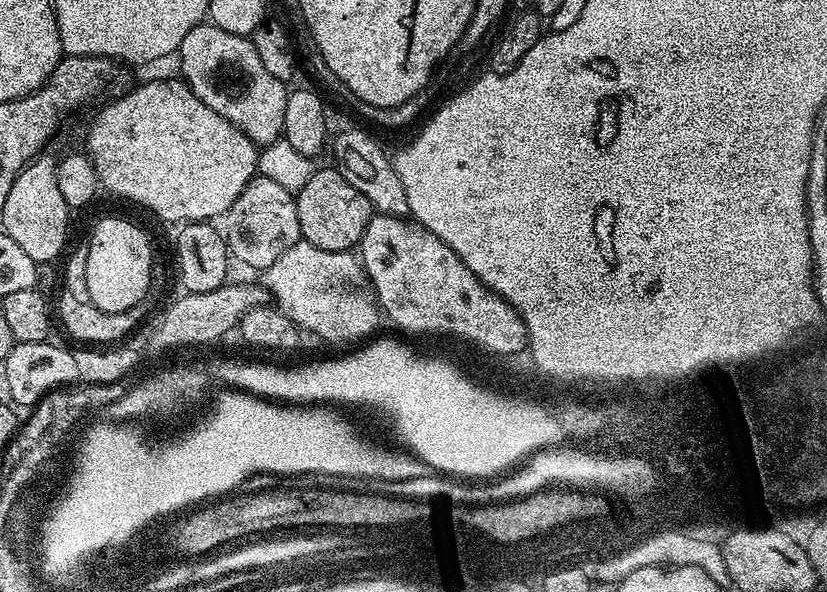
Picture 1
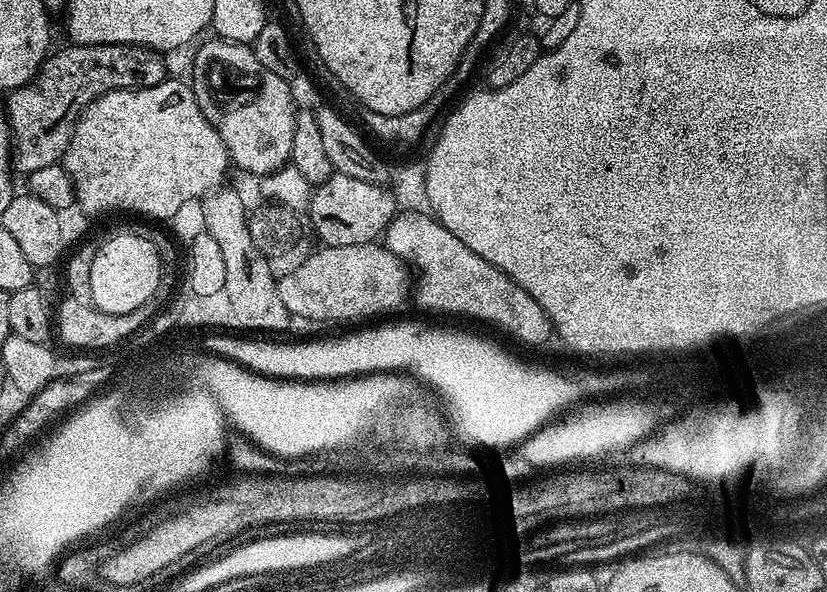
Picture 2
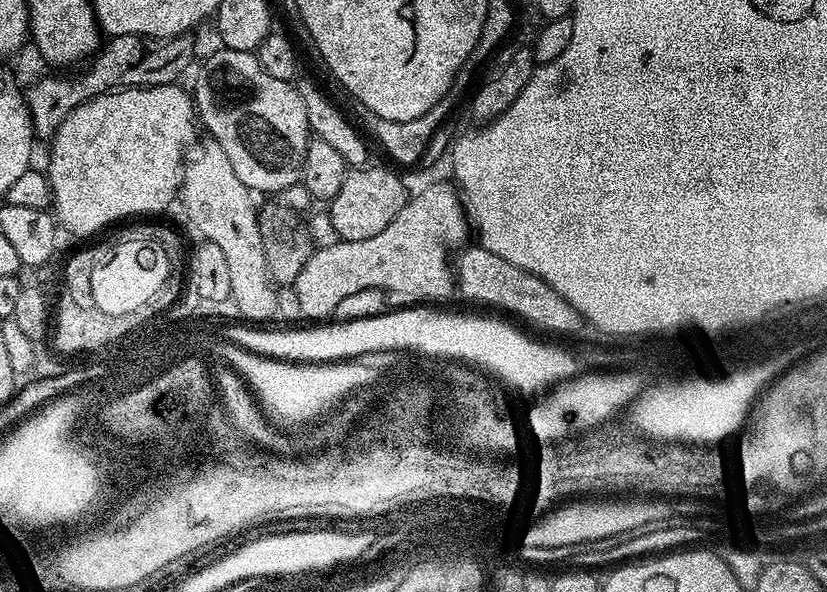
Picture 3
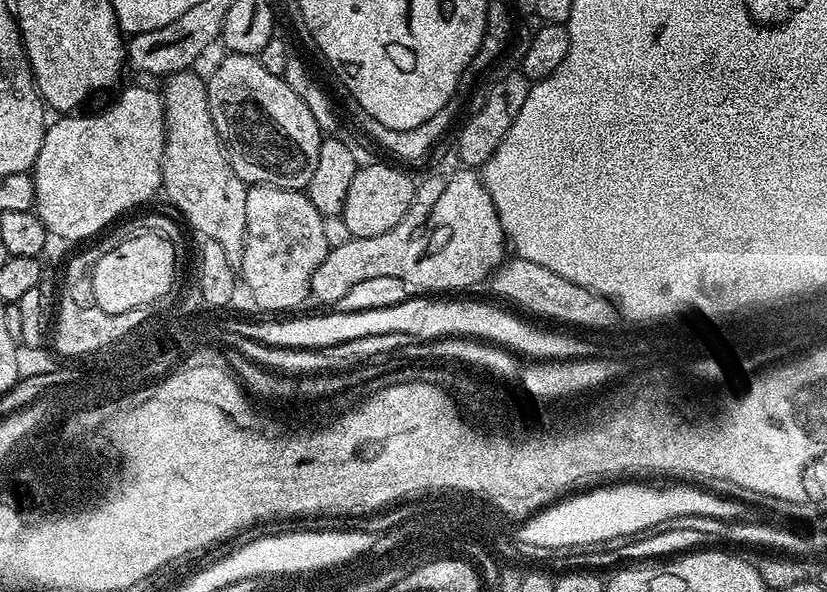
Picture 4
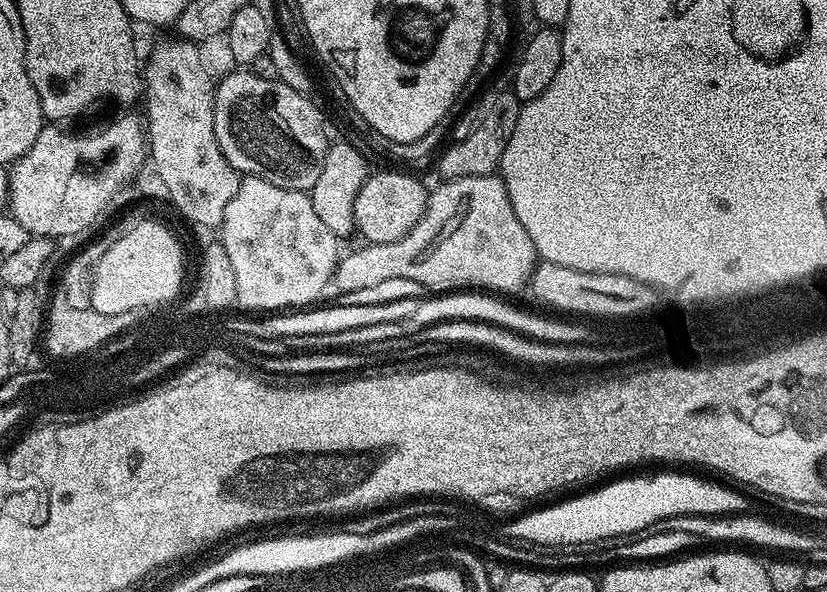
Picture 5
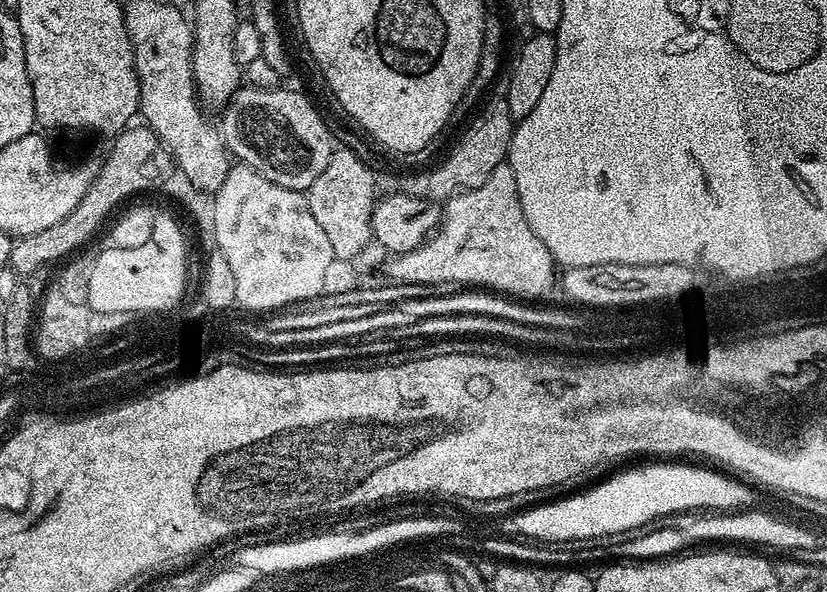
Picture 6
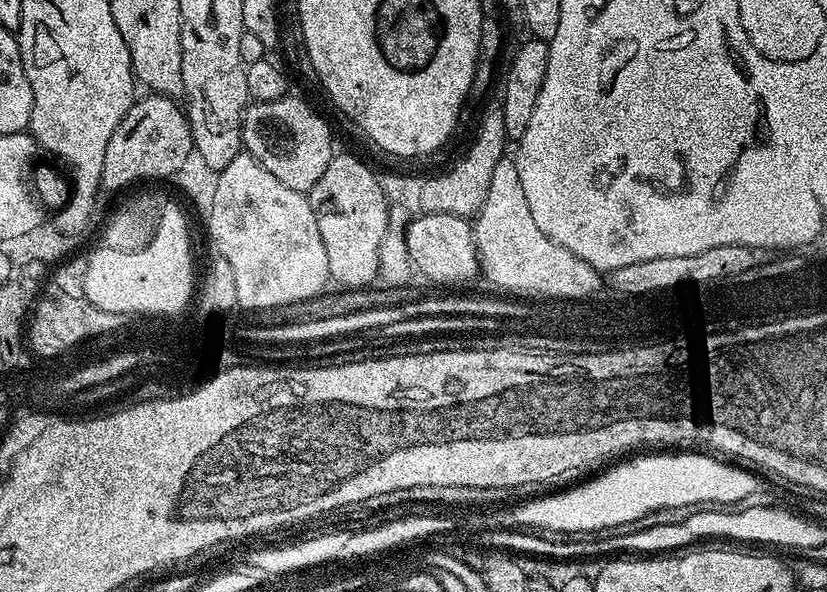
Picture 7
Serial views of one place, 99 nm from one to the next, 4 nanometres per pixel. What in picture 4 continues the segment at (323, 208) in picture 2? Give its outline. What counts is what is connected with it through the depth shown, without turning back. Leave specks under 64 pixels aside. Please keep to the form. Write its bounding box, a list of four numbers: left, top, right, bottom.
[342,164,418,238]

